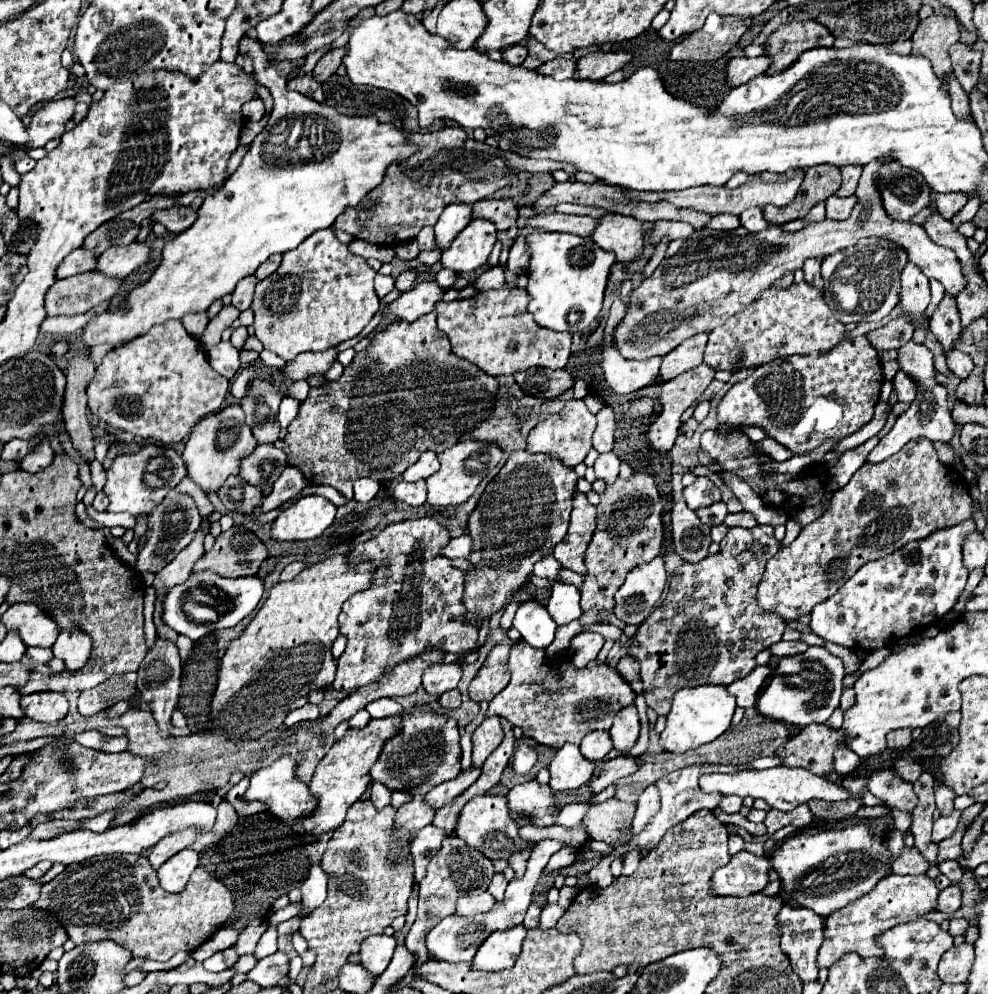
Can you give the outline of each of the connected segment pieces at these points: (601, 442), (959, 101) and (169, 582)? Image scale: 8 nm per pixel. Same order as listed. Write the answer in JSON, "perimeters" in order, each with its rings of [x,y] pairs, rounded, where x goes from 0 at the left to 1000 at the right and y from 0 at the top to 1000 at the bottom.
{"perimeters":[[[[611,409],[605,418],[605,430],[599,439],[600,451],[607,456],[613,456],[619,453],[622,445],[623,424],[622,416],[617,409]]],[[[962,73],[957,77],[960,81],[960,90],[962,90],[962,96],[964,96],[964,110],[968,116],[982,116],[982,106],[980,106],[980,96],[978,92],[972,88],[972,84],[968,81],[968,77]]],[[[200,532],[200,538],[196,540],[196,544],[174,566],[170,566],[164,574],[158,576],[156,591],[160,593],[160,597],[162,595],[170,597],[172,591],[190,582],[190,578],[194,576],[194,568],[206,558],[204,544],[206,544],[206,538],[204,538],[204,532]]]]}

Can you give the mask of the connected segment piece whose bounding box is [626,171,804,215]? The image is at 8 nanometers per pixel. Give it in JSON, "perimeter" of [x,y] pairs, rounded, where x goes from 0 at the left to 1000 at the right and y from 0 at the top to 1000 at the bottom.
{"perimeter":[[[814,172],[785,184],[773,184],[767,180],[761,180],[745,190],[737,188],[702,188],[702,190],[690,190],[690,192],[672,192],[672,194],[654,194],[654,192],[634,192],[634,198],[638,202],[676,202],[686,210],[704,210],[717,216],[727,216],[727,214],[739,214],[739,216],[749,216],[751,212],[759,208],[773,208],[773,206],[783,206],[783,208],[796,208],[808,194],[810,186],[814,182]]]}

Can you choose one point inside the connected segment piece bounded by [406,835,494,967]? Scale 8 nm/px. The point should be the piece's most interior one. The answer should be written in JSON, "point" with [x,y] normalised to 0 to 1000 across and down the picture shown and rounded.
{"point":[463,875]}

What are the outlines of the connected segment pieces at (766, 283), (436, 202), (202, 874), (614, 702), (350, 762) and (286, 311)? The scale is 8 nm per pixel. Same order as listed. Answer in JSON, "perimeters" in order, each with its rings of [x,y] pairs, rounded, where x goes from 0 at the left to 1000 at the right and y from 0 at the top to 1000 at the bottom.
{"perimeters":[[[[889,160],[874,166],[874,174],[866,190],[868,204],[856,222],[834,220],[830,224],[820,224],[806,234],[796,234],[787,226],[777,226],[769,234],[759,234],[753,228],[743,232],[706,230],[696,240],[680,242],[672,263],[648,285],[648,289],[640,293],[636,315],[621,333],[621,345],[630,359],[644,363],[670,359],[704,335],[719,335],[723,329],[735,325],[743,315],[749,315],[763,305],[775,289],[781,289],[783,281],[810,271],[816,261],[834,261],[883,236],[917,248],[921,263],[927,265],[939,281],[951,283],[960,297],[968,299],[980,287],[968,255],[941,244],[931,226],[903,222],[897,216],[885,176],[889,168],[899,162],[903,160]]],[[[449,128],[445,132],[437,134],[417,134],[415,144],[425,146],[427,150],[419,154],[415,160],[403,162],[393,168],[389,182],[374,194],[366,204],[362,204],[360,210],[350,212],[350,216],[344,216],[338,222],[338,230],[350,232],[358,236],[360,240],[379,244],[379,246],[391,246],[391,248],[401,248],[405,244],[411,244],[423,236],[427,228],[439,228],[443,222],[445,214],[455,206],[455,204],[482,204],[486,200],[496,198],[500,192],[508,190],[514,186],[514,182],[524,174],[524,172],[536,172],[536,174],[559,174],[559,172],[573,172],[573,174],[583,174],[583,168],[577,164],[563,164],[557,160],[534,160],[528,156],[522,156],[518,152],[506,152],[502,148],[496,148],[492,144],[484,144],[478,140],[468,128]]],[[[101,860],[79,870],[69,870],[59,882],[45,890],[34,912],[61,919],[69,943],[81,951],[85,947],[113,945],[128,953],[134,963],[170,967],[176,959],[194,959],[211,947],[235,921],[237,902],[229,890],[217,884],[206,872],[192,882],[188,896],[176,900],[162,892],[158,876],[148,862]]],[[[526,645],[518,651],[514,671],[518,677],[516,689],[496,705],[492,719],[506,719],[514,723],[518,729],[526,731],[532,741],[538,741],[543,747],[559,754],[567,754],[571,747],[587,749],[593,737],[605,735],[605,733],[617,733],[621,719],[630,711],[642,707],[642,701],[644,701],[638,689],[630,683],[630,679],[623,673],[617,673],[615,667],[607,667],[601,663],[591,673],[585,673],[579,669],[575,659],[565,659],[557,663],[551,653],[543,653],[532,645]]],[[[405,719],[389,721],[389,723],[374,723],[374,727],[366,733],[352,733],[350,739],[334,752],[334,756],[324,766],[324,770],[316,782],[314,796],[322,802],[322,816],[318,816],[320,820],[314,820],[314,824],[302,826],[300,834],[308,832],[318,842],[326,842],[328,838],[336,838],[338,834],[342,834],[348,828],[348,822],[350,822],[350,816],[354,814],[354,810],[360,808],[366,802],[366,798],[372,794],[372,790],[377,786],[374,772],[383,766],[387,752],[391,749],[393,743],[403,739],[405,733],[407,733]]],[[[336,230],[320,232],[314,236],[314,240],[310,240],[310,244],[304,244],[298,253],[291,253],[287,257],[285,267],[279,271],[279,275],[259,287],[255,303],[255,313],[259,317],[259,339],[265,343],[267,351],[283,357],[287,363],[294,363],[300,357],[312,353],[330,353],[342,349],[346,343],[358,341],[366,335],[385,307],[379,293],[379,277],[381,273],[372,269],[370,261],[356,257],[354,251],[340,240]]]]}

